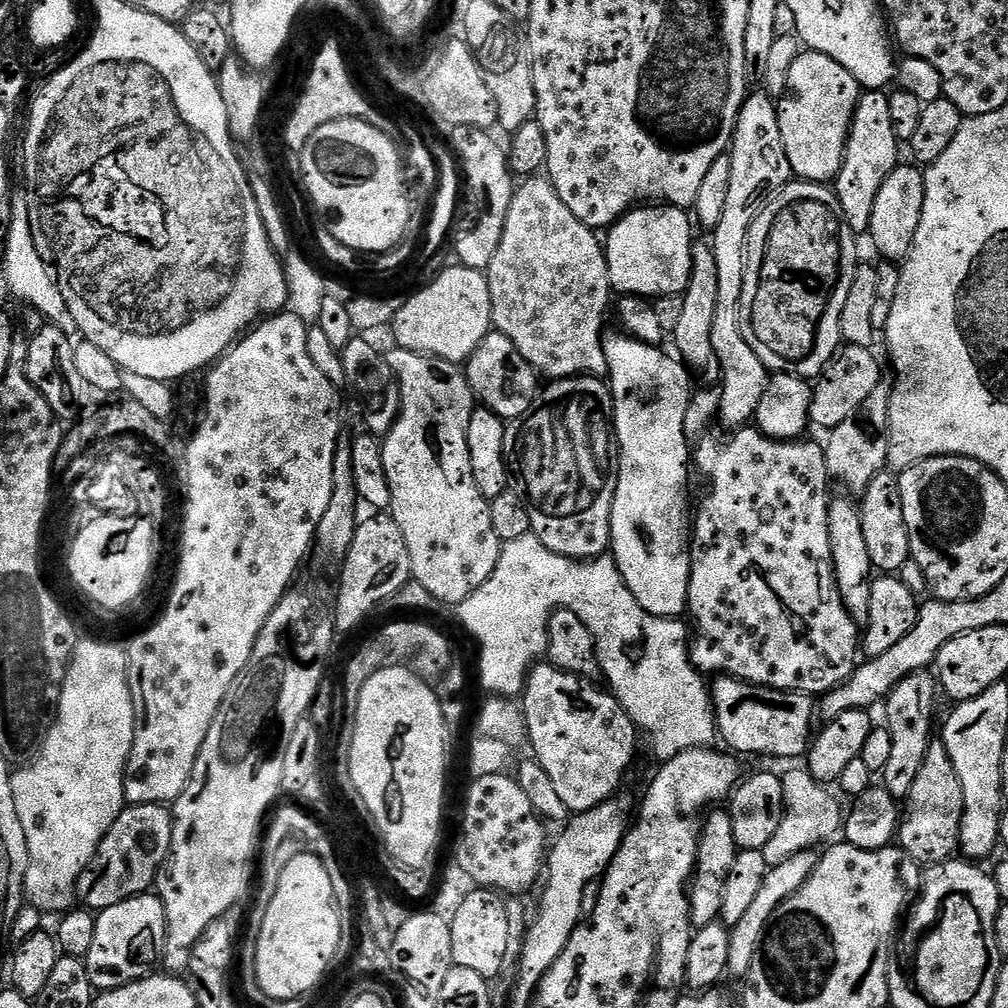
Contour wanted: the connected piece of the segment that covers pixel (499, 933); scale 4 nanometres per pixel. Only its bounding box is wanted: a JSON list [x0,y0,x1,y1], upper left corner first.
[452,890,512,982]

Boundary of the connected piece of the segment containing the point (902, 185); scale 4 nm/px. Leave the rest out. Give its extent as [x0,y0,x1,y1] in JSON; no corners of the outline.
[868,163,926,262]

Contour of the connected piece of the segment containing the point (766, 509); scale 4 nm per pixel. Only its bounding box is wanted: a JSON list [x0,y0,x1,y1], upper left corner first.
[687,426,862,694]

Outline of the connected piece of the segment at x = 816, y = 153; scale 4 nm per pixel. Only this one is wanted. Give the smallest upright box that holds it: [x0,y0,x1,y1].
[778,51,862,184]

